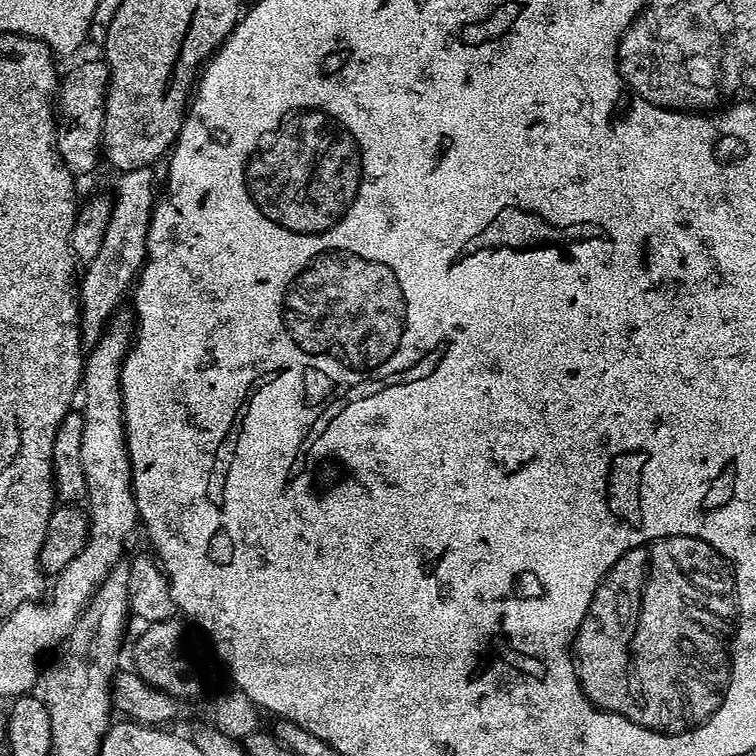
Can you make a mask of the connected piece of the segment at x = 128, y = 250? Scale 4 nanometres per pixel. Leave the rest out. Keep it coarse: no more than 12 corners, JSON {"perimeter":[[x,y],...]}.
{"perimeter":[[124,188],[79,277],[80,339],[104,332],[144,266],[154,200]]}

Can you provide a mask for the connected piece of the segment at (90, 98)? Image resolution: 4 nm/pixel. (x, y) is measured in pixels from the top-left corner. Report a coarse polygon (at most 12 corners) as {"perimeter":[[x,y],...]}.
{"perimeter":[[84,60],[58,84],[56,148],[73,177],[102,156],[108,66]]}

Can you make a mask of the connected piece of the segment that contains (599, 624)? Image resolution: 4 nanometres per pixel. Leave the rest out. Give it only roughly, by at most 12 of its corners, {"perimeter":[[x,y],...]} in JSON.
{"perimeter":[[624,548],[564,656],[592,712],[696,736],[736,684],[740,572]]}

